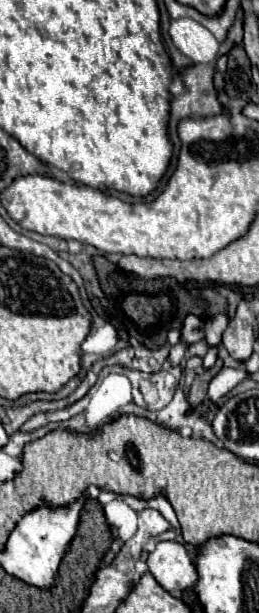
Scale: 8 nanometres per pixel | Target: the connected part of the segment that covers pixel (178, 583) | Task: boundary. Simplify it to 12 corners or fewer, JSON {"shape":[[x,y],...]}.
{"shape":[[159,542],[147,566],[173,596],[197,582],[181,542]]}

